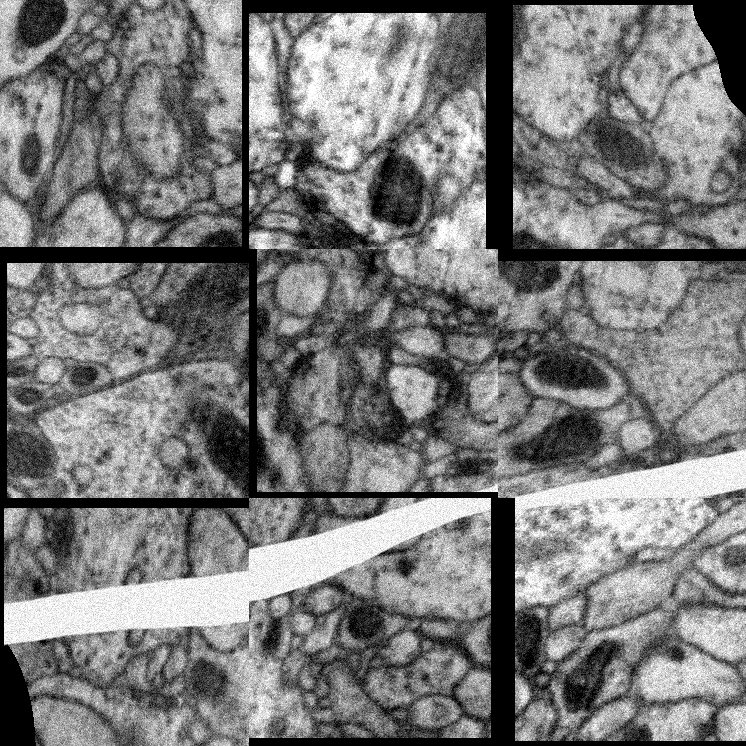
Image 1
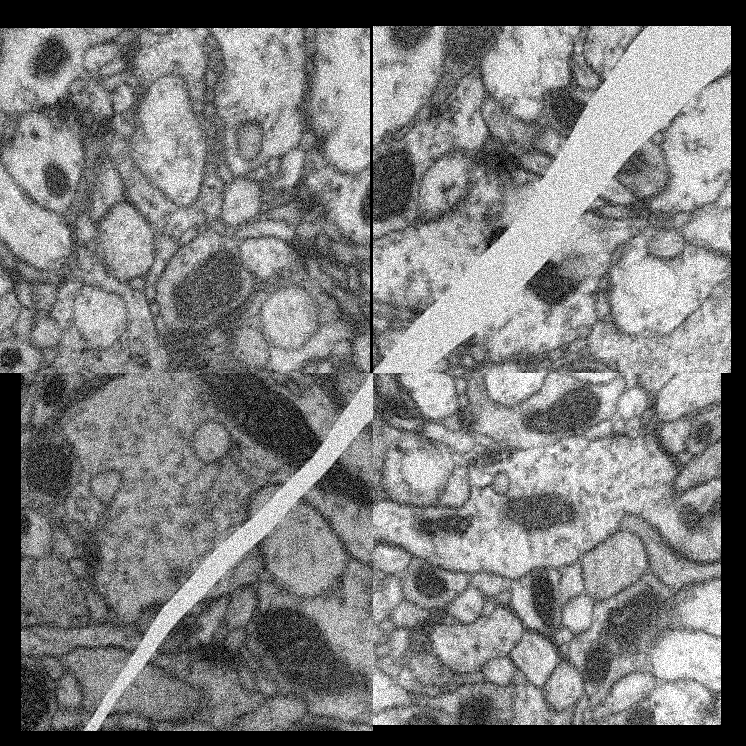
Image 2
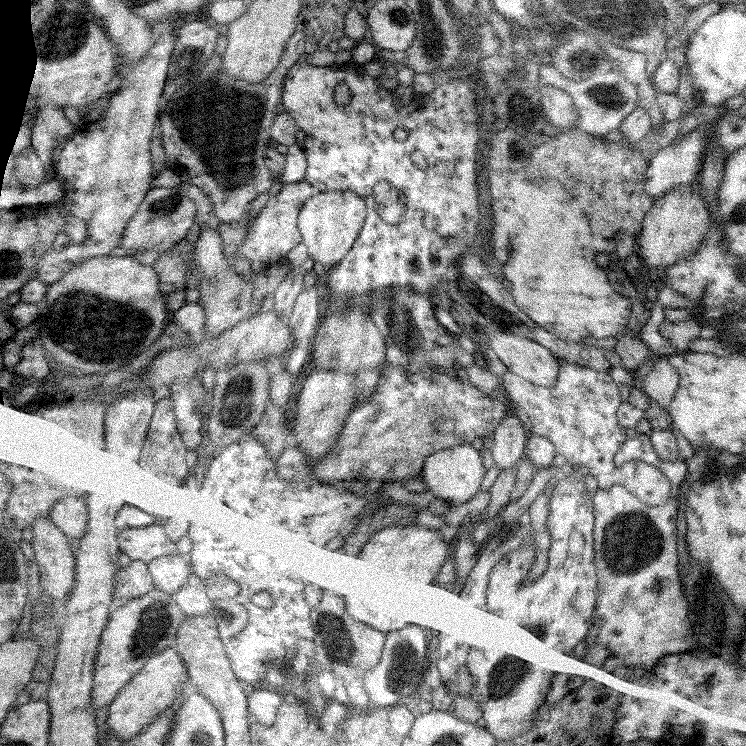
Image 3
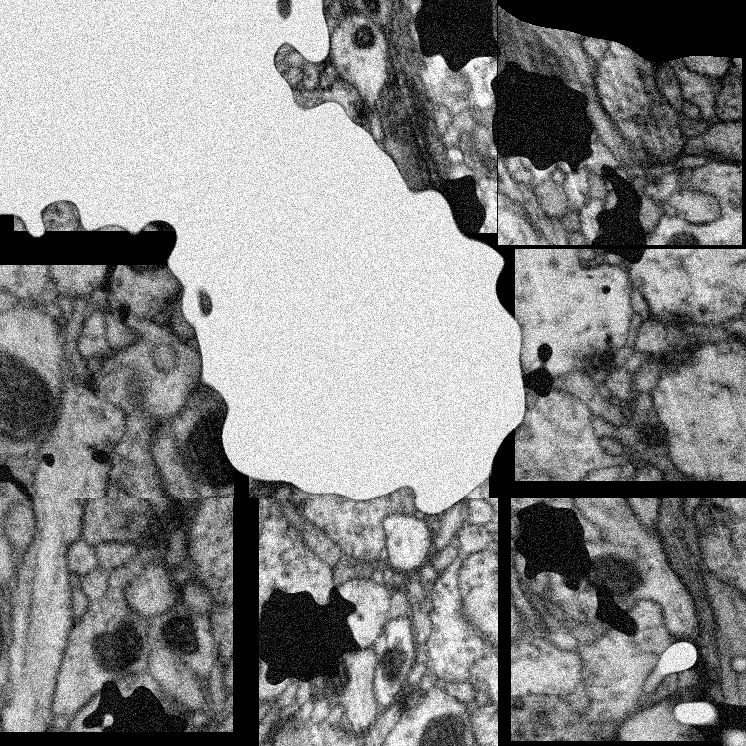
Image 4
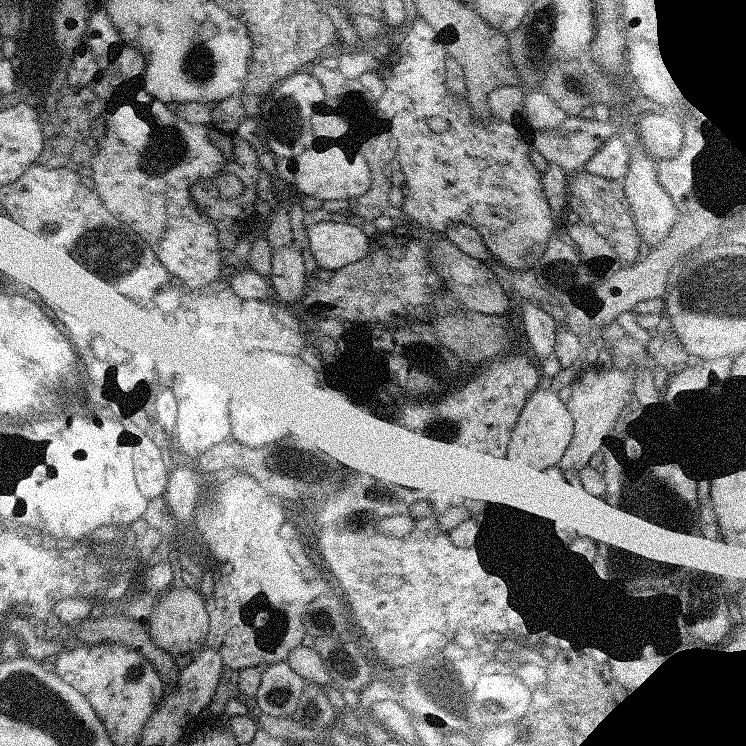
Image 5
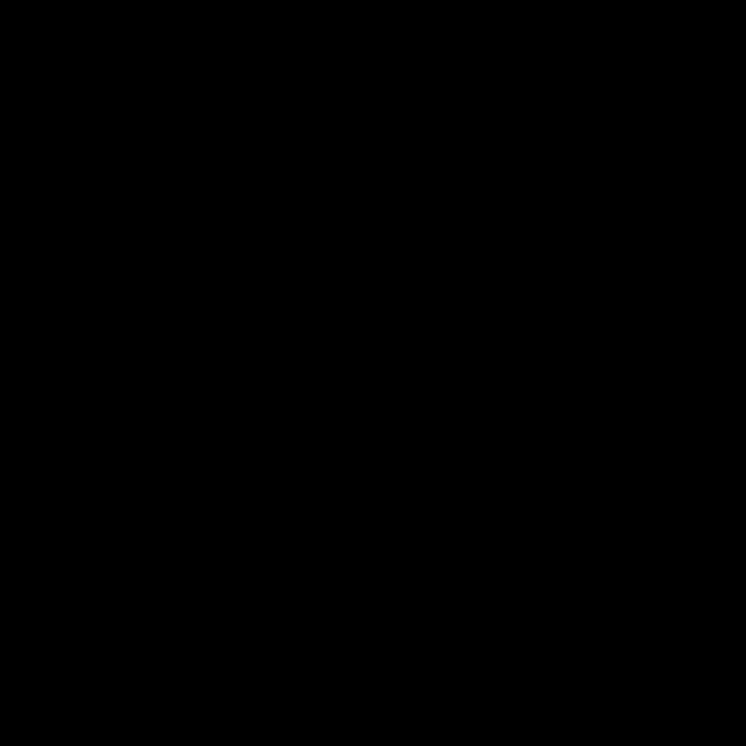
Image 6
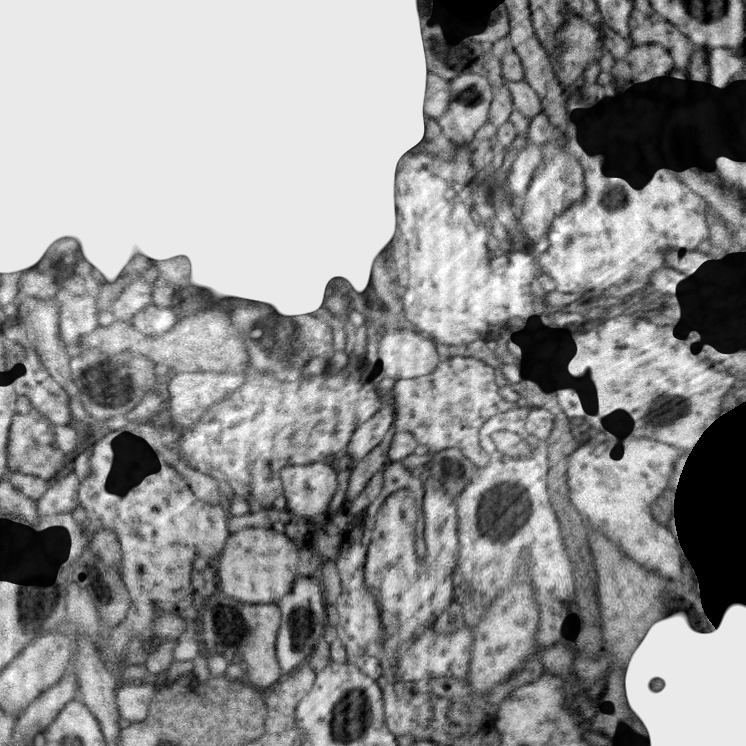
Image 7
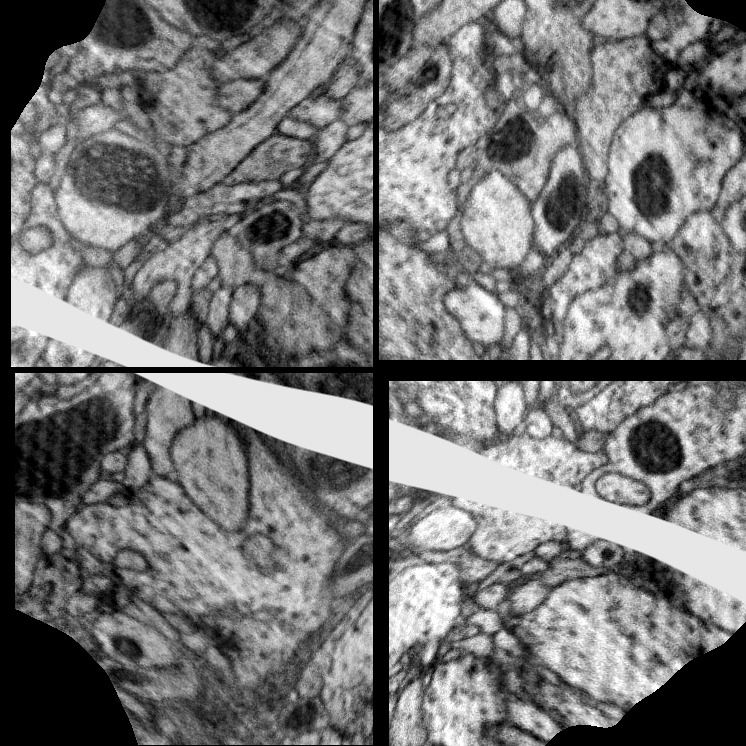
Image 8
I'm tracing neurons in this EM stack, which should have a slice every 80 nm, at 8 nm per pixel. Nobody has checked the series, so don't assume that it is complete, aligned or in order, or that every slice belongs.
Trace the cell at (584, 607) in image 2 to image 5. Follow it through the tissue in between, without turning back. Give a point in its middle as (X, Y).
(541, 114)

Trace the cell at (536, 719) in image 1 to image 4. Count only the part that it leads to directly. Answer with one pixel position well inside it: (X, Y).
(21, 526)

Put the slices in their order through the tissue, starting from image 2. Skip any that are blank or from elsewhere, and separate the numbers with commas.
2, 1, 5, 3, 8, 7, 4

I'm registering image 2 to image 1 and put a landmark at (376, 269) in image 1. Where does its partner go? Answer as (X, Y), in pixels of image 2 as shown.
(354, 293)

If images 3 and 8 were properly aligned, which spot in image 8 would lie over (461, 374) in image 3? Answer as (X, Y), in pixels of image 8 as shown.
(443, 423)

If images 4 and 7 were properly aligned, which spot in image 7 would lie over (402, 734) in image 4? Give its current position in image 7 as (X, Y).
(314, 699)

